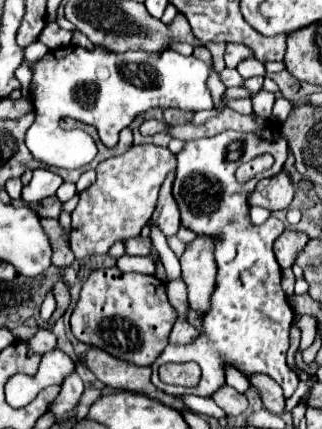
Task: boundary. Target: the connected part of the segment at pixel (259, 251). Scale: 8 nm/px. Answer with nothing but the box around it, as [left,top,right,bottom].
[151,124,299,396]

